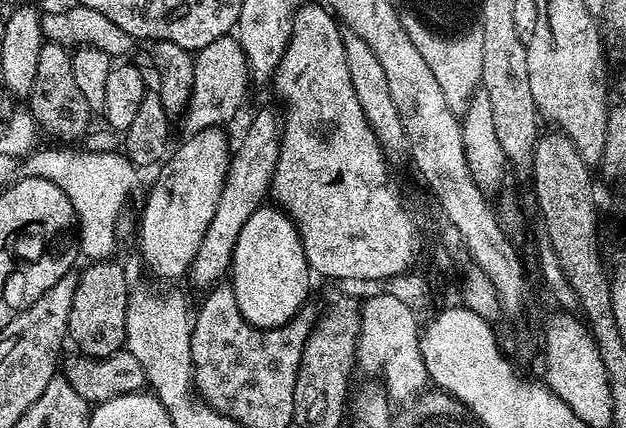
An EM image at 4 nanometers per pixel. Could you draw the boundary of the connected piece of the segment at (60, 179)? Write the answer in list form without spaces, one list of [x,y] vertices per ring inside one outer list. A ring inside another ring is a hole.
[[[72,146],[37,149],[28,158],[29,175],[42,177],[60,187],[73,204],[76,217],[76,244],[87,261],[109,260],[118,244],[118,219],[122,207],[134,188],[136,169],[125,154],[118,152],[84,152]]]

